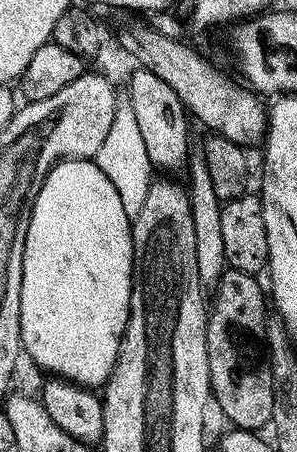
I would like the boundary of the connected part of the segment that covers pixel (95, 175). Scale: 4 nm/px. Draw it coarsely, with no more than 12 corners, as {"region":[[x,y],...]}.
{"region":[[62,159],[25,232],[21,346],[109,382],[129,320],[131,216]]}

